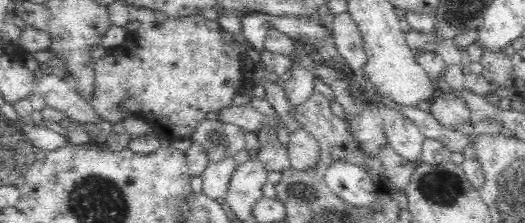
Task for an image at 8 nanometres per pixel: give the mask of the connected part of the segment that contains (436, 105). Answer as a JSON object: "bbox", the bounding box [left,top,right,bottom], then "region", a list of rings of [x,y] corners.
{"bbox":[430,89,470,130],"region":[[[445,89],[444,93],[431,101],[430,107],[433,117],[450,130],[458,130],[466,121],[470,120],[470,110],[456,92]]]}

